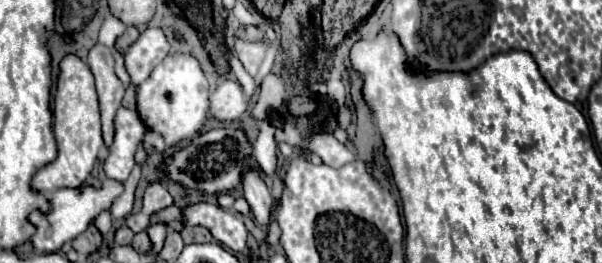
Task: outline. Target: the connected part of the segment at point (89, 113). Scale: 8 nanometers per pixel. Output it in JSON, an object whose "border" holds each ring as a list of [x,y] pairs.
{"border":[[[65,55],[59,63],[59,79],[57,79],[57,95],[53,109],[53,133],[57,139],[59,155],[53,163],[39,169],[33,177],[35,191],[55,191],[61,187],[81,187],[95,161],[97,153],[103,145],[101,135],[101,119],[99,119],[99,101],[93,83],[91,69],[77,55]]]}

